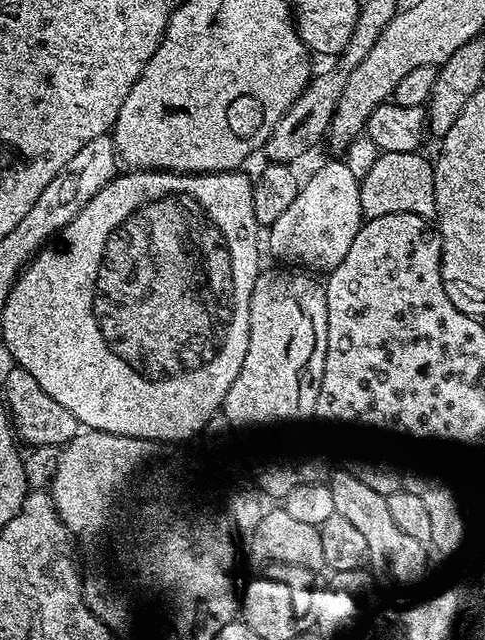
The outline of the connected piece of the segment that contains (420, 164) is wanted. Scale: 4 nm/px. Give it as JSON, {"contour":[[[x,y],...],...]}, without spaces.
{"contour":[[[419,152],[380,153],[373,168],[365,174],[359,183],[361,212],[364,219],[385,216],[386,214],[416,214],[431,220],[436,217],[437,196],[435,195],[435,168],[432,159],[422,158]]]}

